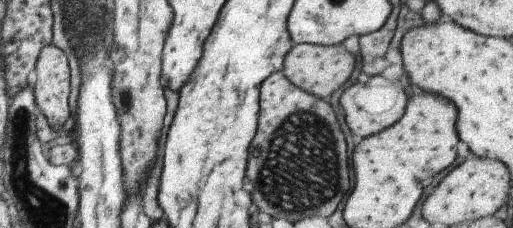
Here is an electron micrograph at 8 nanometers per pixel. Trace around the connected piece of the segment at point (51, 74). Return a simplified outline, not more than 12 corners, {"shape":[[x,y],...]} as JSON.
{"shape":[[51,44],[36,57],[34,102],[51,129],[70,115],[69,65]]}

